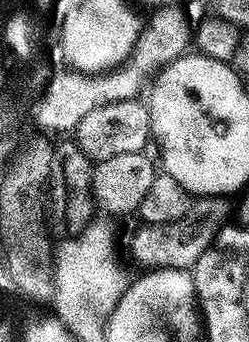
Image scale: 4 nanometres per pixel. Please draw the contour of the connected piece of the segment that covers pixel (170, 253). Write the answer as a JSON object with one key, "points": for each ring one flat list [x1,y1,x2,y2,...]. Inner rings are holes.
{"points":[[205,196,200,200,194,201,190,205,187,213,181,218,176,218,170,222,151,222,142,225,141,231,133,238,133,254,141,262,146,262,146,267,156,268,159,270,189,270,197,263,199,256,207,247,213,245,213,240,217,236,217,231,221,229,225,218,226,199,221,196]]}

